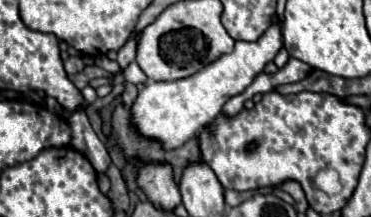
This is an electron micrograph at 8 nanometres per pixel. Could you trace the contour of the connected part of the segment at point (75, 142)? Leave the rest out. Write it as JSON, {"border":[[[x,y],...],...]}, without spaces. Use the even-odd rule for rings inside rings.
{"border":[[[75,111],[69,117],[69,127],[71,127],[71,147],[79,151],[97,173],[105,173],[107,167],[111,165],[111,157],[103,145],[103,141],[95,135],[91,129],[91,123],[85,115],[85,111]]]}

